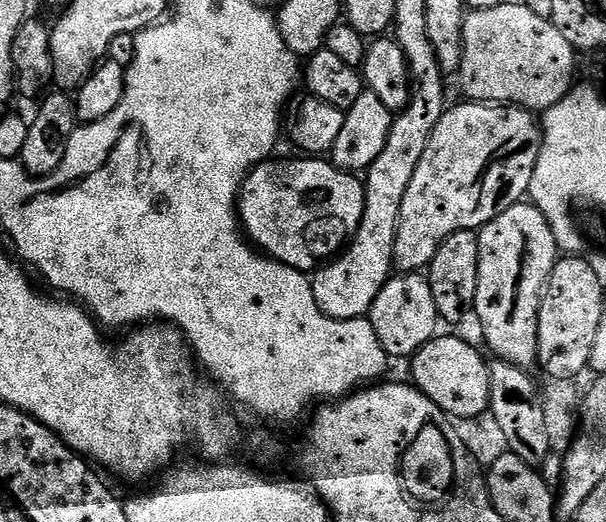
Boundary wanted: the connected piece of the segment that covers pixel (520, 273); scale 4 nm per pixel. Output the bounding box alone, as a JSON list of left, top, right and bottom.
[474,200,558,367]

